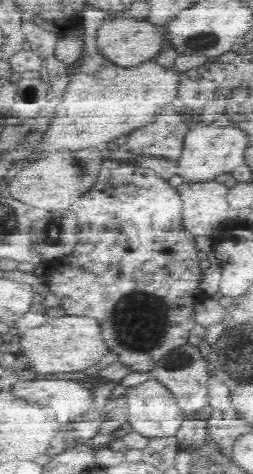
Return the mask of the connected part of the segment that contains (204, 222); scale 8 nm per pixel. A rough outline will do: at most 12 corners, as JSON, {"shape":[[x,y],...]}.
{"shape":[[210,180],[175,187],[182,226],[212,235],[228,215],[227,187]]}

